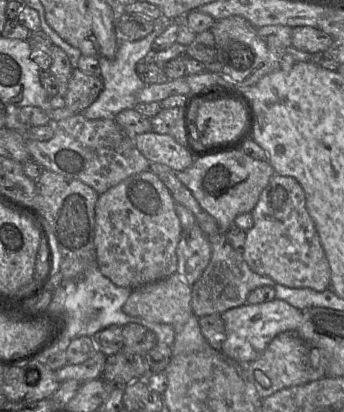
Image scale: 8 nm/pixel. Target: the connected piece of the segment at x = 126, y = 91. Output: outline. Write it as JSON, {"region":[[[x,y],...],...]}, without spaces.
{"region":[[[162,16],[162,20],[155,20],[154,30],[145,38],[137,41],[128,41],[121,38],[119,48],[113,59],[105,57],[98,58],[103,89],[98,98],[82,113],[84,117],[87,119],[115,120],[116,115],[121,111],[134,109],[138,103],[137,93],[145,86],[145,83],[136,73],[136,64],[148,55],[155,38],[166,29],[168,24],[169,21],[165,20]]]}

